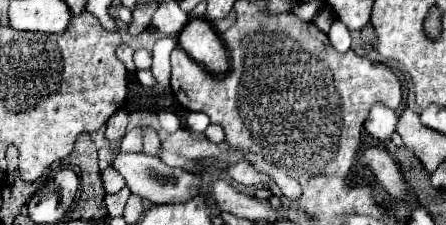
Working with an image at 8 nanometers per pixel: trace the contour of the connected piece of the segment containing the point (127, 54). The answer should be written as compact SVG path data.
M121 43L121 45L117 47L117 57L125 63L125 67L127 67L129 73L135 73L135 65L133 65L133 49L131 49L129 45Z

